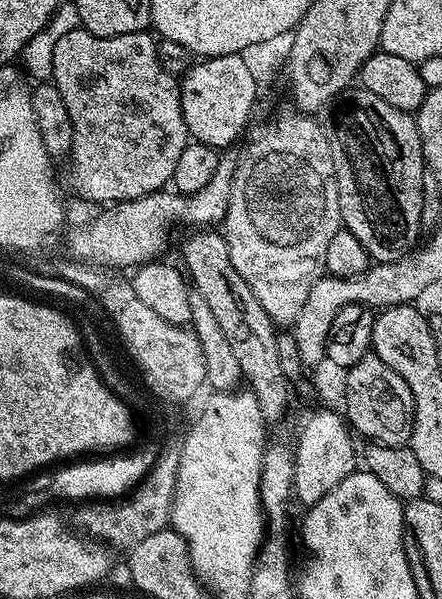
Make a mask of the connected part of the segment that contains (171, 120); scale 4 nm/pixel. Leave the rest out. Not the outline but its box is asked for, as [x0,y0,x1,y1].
[51,26,189,202]

